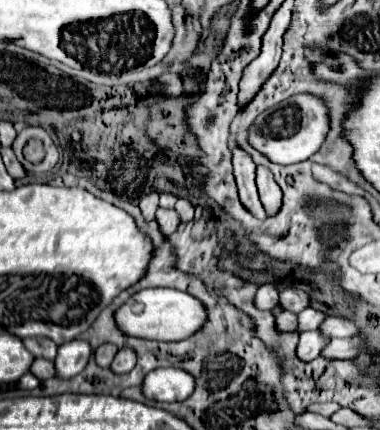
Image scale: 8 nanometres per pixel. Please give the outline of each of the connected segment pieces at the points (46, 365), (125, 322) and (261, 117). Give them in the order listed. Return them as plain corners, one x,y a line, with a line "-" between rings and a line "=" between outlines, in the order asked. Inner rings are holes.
36,358
30,366
30,374
34,374
38,380
54,378
54,366
52,366
52,362
46,362
44,358
=
148,288
132,294
114,314
116,326
126,334
134,338
144,338
144,340
182,340
194,334
198,326
206,320
204,306
192,298
190,294
172,290
172,288
=
296,94
278,106
272,106
258,114
254,124
248,128
248,142
254,150
264,154
274,164
296,164
308,160
318,146
322,146
322,138
326,138
328,130
328,114
322,100
310,94

